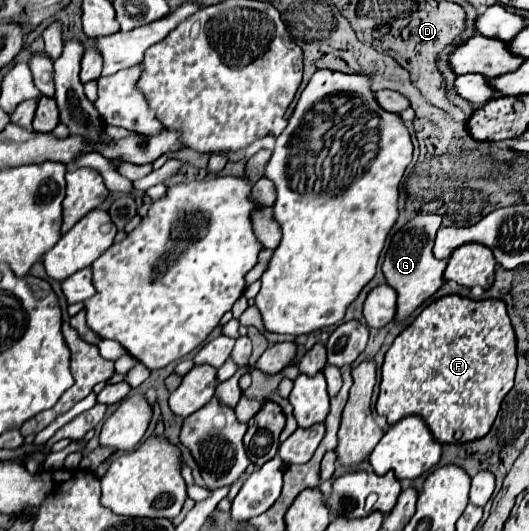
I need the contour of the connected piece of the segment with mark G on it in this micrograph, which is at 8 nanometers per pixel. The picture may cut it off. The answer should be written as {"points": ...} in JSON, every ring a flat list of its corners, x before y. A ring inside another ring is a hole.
{"points":[[421,214,409,220,391,240,391,246,383,262,383,274,387,284,397,292,397,314,393,318,393,324,405,322,415,312,415,308,421,306,427,298,431,298,443,284,443,270,447,262,437,260,431,252,439,228,441,228,439,214]]}

